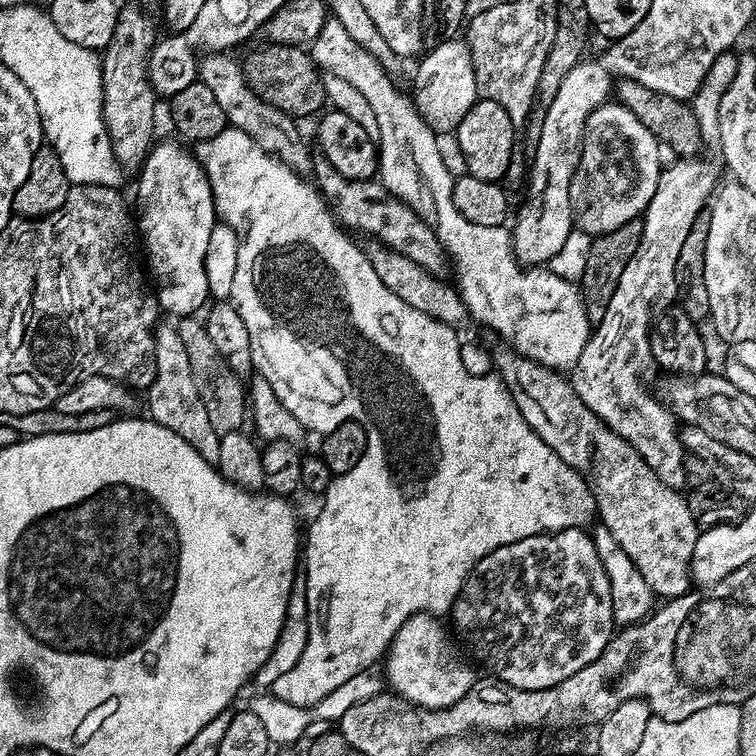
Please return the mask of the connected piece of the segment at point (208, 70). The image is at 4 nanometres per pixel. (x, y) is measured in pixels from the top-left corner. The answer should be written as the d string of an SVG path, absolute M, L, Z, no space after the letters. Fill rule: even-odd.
M209 52L201 55L197 61L197 79L213 91L218 106L226 114L229 125L250 134L252 140L264 152L268 152L283 161L296 173L308 176L312 174L312 152L308 150L296 124L297 121L273 104L266 103L251 87L244 77L243 67L228 52Z

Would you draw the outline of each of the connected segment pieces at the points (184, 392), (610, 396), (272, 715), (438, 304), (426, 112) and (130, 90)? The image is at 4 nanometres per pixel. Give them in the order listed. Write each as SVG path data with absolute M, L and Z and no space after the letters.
M159 325L155 334L155 378L146 390L148 396L149 417L156 424L166 426L168 430L189 442L190 446L198 450L202 458L211 464L216 464L219 455L220 436L207 417L206 406L198 395L198 388L194 383L194 376L190 369L190 358L187 357L185 343L182 342L177 327Z
M678 158L661 171L654 198L650 198L644 211L642 238L634 258L626 262L618 290L606 306L606 314L595 321L578 362L570 369L570 379L578 398L614 434L626 438L638 454L658 474L666 487L680 490L685 487L684 447L680 444L678 421L672 409L659 395L644 385L644 371L653 367L652 337L654 311L652 303L664 292L664 284L676 284L676 267L682 242L694 226L694 218L705 211L714 189L716 172L704 158Z
M375 667L367 668L360 674L356 674L347 682L342 682L342 685L337 689L332 690L330 694L322 698L313 708L293 706L290 702L284 702L278 699L270 692L265 692L260 696L253 698L251 704L248 704L249 711L252 711L261 719L262 726L266 729L266 734L271 743L288 744L300 739L316 719L326 722L337 723L350 710L351 706L357 705L358 702L365 701L366 698L372 698L380 691L383 691L384 680L379 669Z
M365 239L362 251L365 260L374 266L374 274L382 278L382 286L398 294L398 298L402 298L406 306L414 306L414 310L422 310L422 314L430 314L430 318L443 324L460 326L463 320L469 319L468 307L462 302L459 291L453 285L451 288L447 284L447 279L430 275L422 266L418 266L416 262L396 252L393 248L387 248L379 240Z
M460 38L442 40L433 43L431 47L419 57L420 65L417 66L416 77L412 80L410 99L433 132L452 134L478 99L472 55L467 43Z
M120 8L120 17L114 26L114 38L110 38L108 47L102 52L102 82L104 83L104 125L108 128L108 137L112 143L112 149L116 155L116 161L120 163L125 173L139 173L144 159L154 143L152 131L156 128L156 103L158 97L152 89L152 83L148 77L148 56L152 53L158 39L156 28L152 20L144 12L136 8Z

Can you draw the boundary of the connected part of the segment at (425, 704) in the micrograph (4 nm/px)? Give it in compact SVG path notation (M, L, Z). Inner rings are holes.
M419 612L411 616L394 634L392 644L389 646L386 659L382 664L387 687L395 695L416 704L419 708L449 708L454 706L454 702L458 702L458 698L462 698L462 694L466 694L472 689L474 679L473 665L468 660L469 665L464 661L464 658L466 659L465 653L463 651L460 653L456 649L457 641L455 639L452 641L448 637L447 630L436 620L439 619L427 612Z

